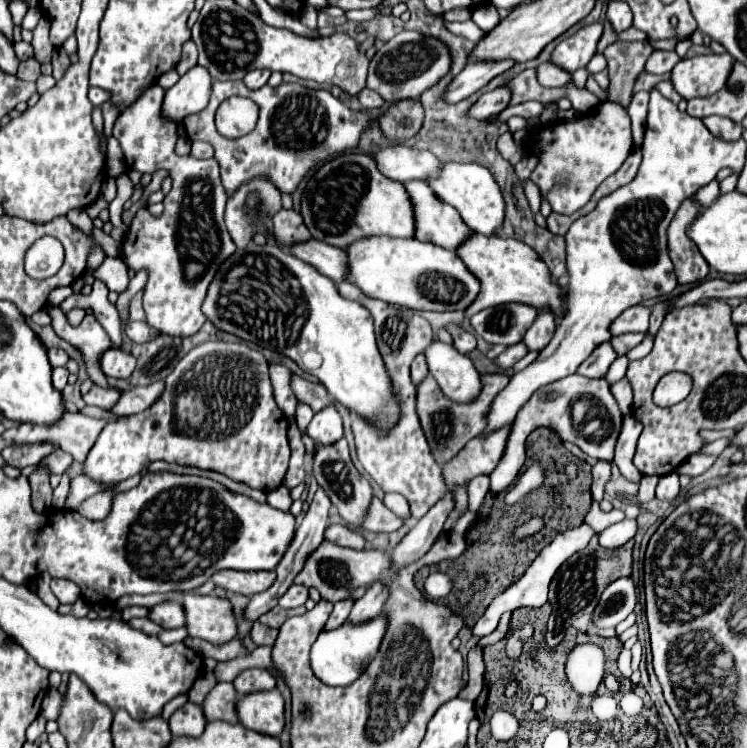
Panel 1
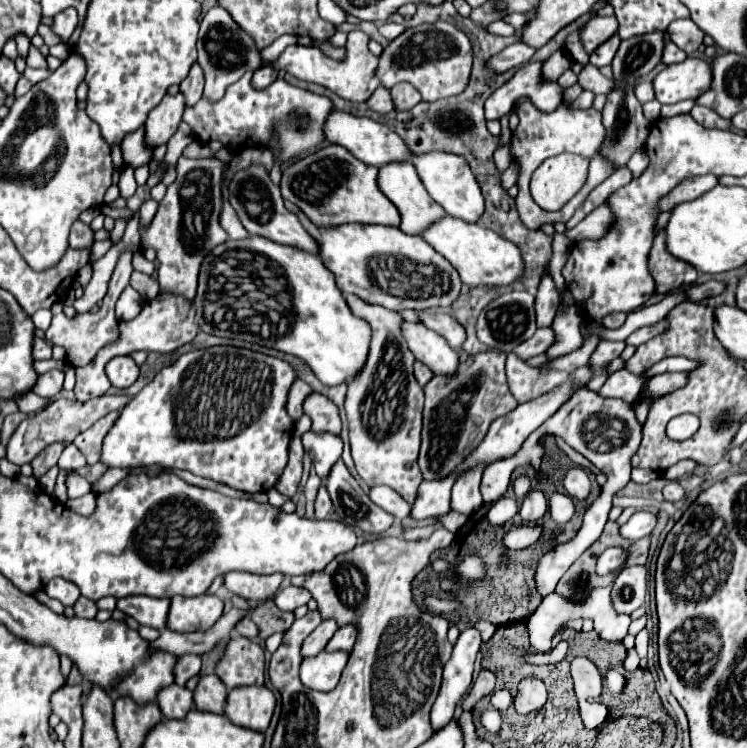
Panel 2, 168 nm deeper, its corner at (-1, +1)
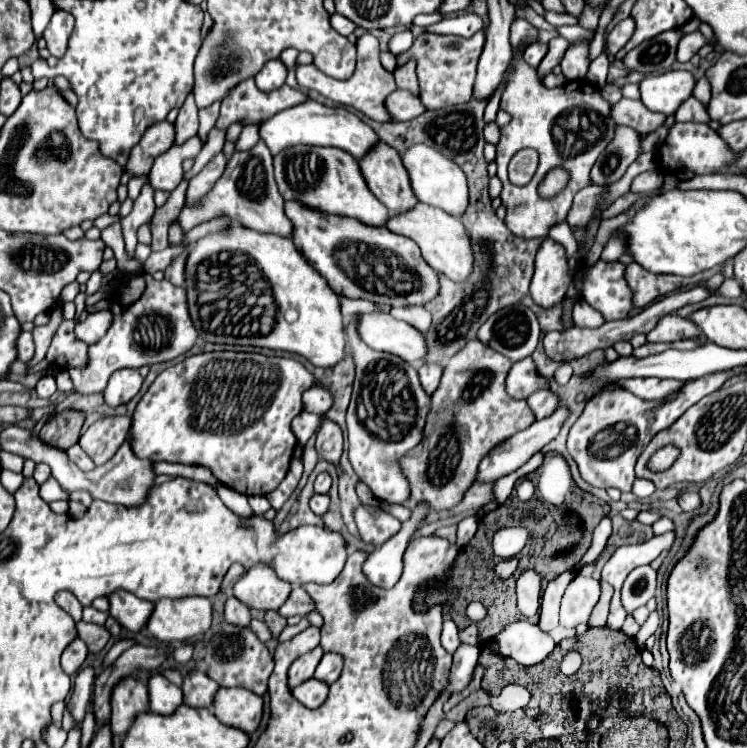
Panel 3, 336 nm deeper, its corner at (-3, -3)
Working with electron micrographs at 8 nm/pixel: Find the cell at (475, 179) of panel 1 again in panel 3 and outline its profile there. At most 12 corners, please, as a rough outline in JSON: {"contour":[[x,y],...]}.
{"contour":[[425,144],[403,154],[419,202],[467,212],[467,176]]}

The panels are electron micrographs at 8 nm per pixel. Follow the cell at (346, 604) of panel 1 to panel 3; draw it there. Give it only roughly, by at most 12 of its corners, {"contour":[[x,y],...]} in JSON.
{"contour":[[323,648],[299,656],[289,668],[289,688],[311,678]]}

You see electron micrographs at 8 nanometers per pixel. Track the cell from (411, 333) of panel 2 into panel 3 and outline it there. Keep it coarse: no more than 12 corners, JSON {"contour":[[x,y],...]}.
{"contour":[[389,312],[363,314],[373,350],[409,364],[427,358],[425,334]]}

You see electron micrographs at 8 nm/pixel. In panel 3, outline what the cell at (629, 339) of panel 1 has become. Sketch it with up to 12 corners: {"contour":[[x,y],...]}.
{"contour":[[669,314],[647,342],[675,342],[699,334],[689,318]]}

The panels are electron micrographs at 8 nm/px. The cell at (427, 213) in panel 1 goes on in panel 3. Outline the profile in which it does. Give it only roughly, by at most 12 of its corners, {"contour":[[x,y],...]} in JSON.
{"contour":[[379,142],[359,166],[369,190],[393,214],[415,208],[409,172]]}

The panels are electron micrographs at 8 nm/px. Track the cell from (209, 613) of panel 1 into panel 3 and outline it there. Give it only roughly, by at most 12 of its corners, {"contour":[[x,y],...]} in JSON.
{"contour":[[161,598],[147,622],[159,642],[203,636],[209,598]]}

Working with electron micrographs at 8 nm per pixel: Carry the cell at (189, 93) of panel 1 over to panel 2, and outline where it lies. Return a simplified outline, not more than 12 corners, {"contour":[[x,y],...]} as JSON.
{"contour":[[167,94],[149,112],[145,146],[157,148],[177,132],[183,94]]}

